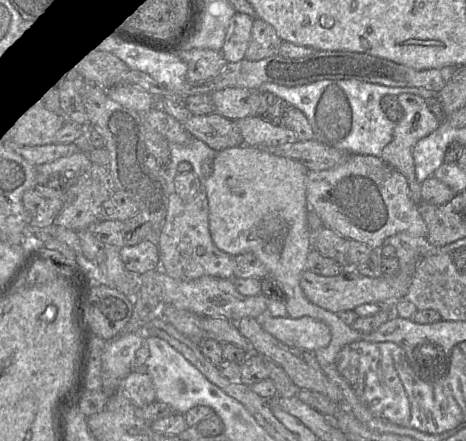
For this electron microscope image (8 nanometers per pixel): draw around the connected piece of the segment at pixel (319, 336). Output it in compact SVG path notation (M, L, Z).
M263 316L261 326L280 342L309 352L326 347L331 341L327 324L309 316L299 319Z

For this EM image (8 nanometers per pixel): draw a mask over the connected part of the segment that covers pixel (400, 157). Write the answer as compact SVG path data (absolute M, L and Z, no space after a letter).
M402 93L397 95L398 102L403 107L403 118L395 124L392 140L383 148L380 158L388 165L401 172L409 186L410 197L414 203L421 203L421 183L415 174L413 149L416 143L423 137L436 130L440 124L439 120L428 108L426 100L419 95Z

